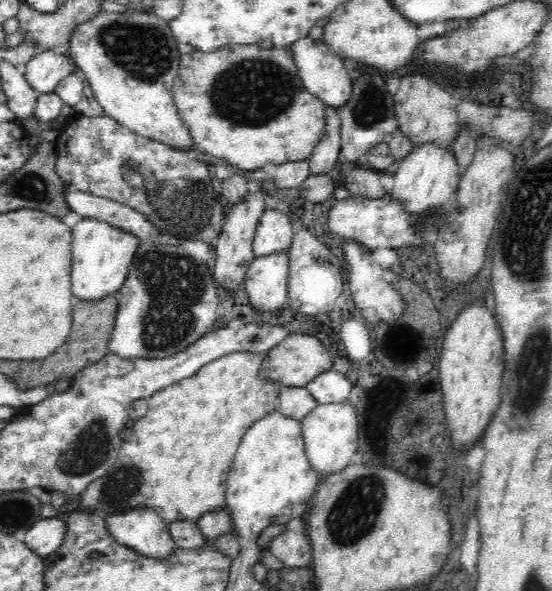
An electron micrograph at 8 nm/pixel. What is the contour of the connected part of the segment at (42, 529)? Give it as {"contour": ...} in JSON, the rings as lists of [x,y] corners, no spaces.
{"contour":[[[46,517],[23,533],[25,544],[40,557],[56,552],[65,538],[67,525],[58,517]]]}

